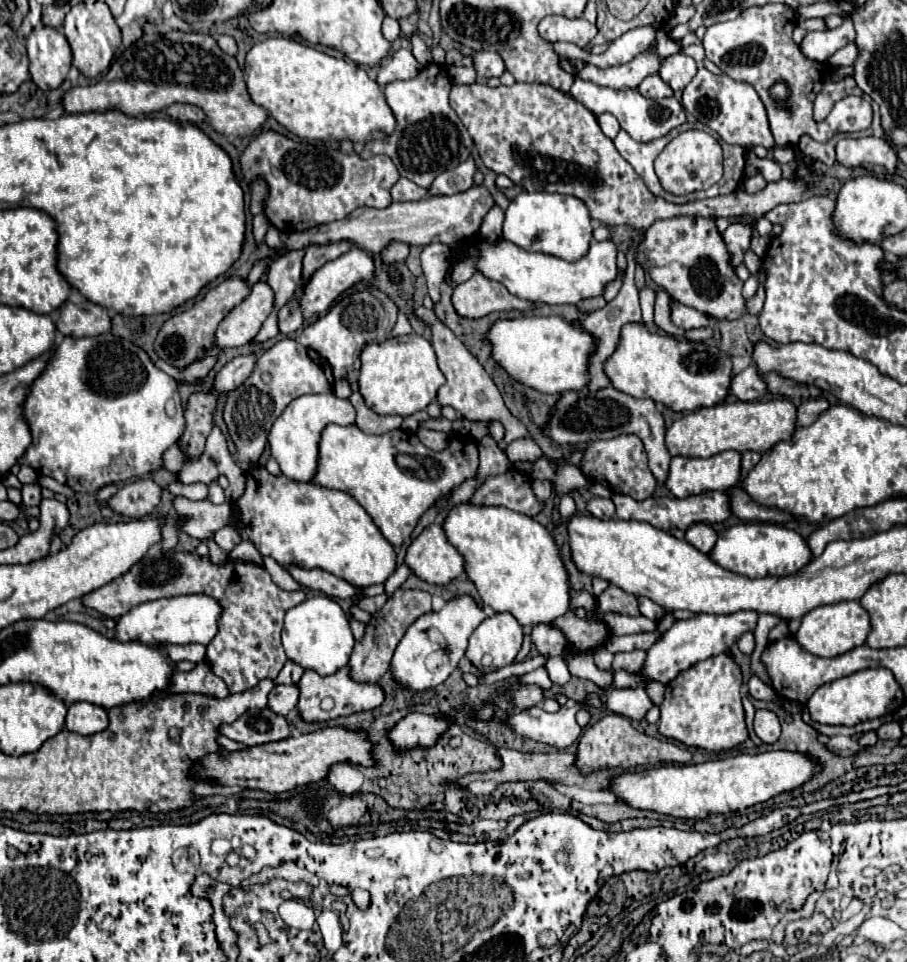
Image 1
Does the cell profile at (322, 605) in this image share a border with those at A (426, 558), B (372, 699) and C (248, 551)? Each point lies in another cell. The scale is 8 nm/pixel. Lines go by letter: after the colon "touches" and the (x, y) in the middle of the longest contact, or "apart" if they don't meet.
A: apart
B: touches (327, 674)
C: apart

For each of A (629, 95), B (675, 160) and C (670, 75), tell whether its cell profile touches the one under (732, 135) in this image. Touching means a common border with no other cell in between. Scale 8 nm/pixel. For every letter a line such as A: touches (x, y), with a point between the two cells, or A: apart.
A: touches (682, 106)
B: touches (711, 132)
C: touches (691, 78)

